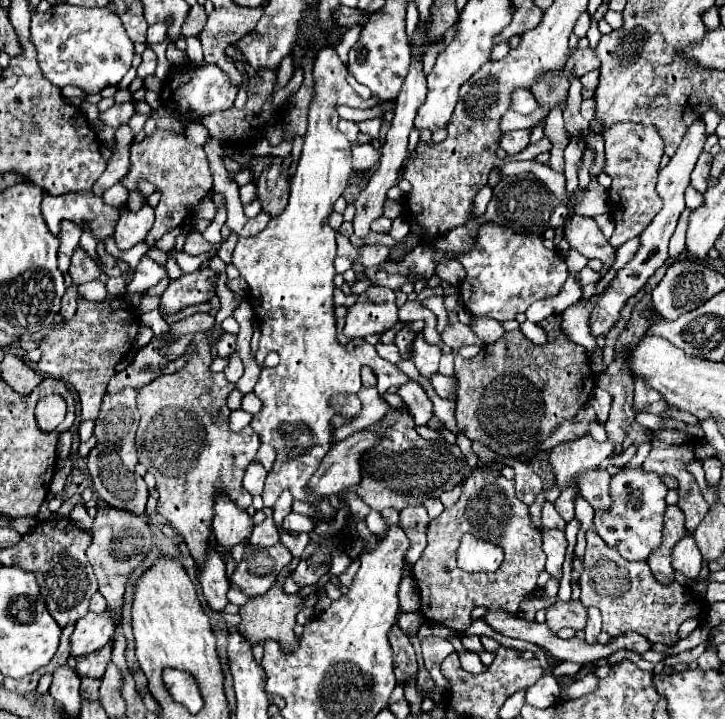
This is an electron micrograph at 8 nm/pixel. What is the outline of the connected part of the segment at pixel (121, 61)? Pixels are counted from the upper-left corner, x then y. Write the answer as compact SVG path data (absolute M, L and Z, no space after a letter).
M54 4L48 12L36 12L32 16L30 40L36 48L42 74L58 88L74 84L88 94L96 94L108 86L116 86L132 66L134 44L120 18L108 8L88 10L70 4Z

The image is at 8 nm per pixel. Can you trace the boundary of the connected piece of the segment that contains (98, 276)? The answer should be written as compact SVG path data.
M78 248L76 254L72 256L70 276L76 286L80 286L84 282L92 282L92 280L100 280L106 284L106 280L108 280L108 276L102 274L102 270L96 266L96 262L82 248Z

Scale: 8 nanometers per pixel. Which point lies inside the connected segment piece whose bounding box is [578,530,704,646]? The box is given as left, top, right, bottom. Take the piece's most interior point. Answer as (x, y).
(630, 598)

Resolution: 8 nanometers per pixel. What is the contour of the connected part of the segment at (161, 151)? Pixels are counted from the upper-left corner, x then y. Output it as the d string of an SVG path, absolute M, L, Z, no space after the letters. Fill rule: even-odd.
M156 128L152 134L144 136L142 142L132 144L132 166L128 178L124 178L124 182L120 184L126 186L128 190L136 190L136 184L140 180L152 182L162 192L162 200L154 208L156 222L146 238L146 242L152 248L156 246L156 240L160 240L168 230L180 226L194 210L194 206L200 202L200 198L204 198L212 190L212 174L204 148L188 142L184 132L174 132L174 130Z

